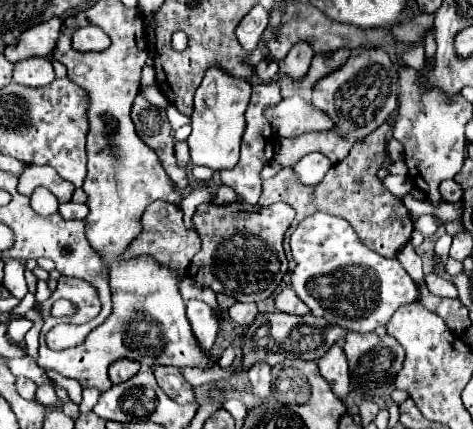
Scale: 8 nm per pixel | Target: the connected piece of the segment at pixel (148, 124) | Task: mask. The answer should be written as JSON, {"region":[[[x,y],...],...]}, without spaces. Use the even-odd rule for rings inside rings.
{"region":[[[138,93],[134,105],[132,105],[132,121],[136,125],[138,137],[156,151],[162,167],[166,169],[168,177],[172,179],[174,187],[182,195],[184,189],[188,187],[188,175],[184,169],[176,165],[174,157],[174,135],[168,123],[168,117],[162,109],[154,107],[152,103],[146,101],[142,93]]]}

